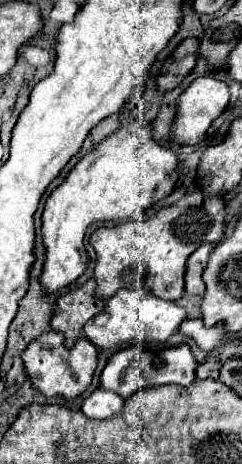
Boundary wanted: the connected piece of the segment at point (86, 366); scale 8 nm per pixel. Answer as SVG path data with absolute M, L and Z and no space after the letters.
M50 331L40 335L26 347L22 361L32 385L40 393L44 393L46 397L64 397L70 401L82 395L92 383L92 375L98 361L98 349L86 337L80 337L72 349L66 349L64 335L58 331Z

